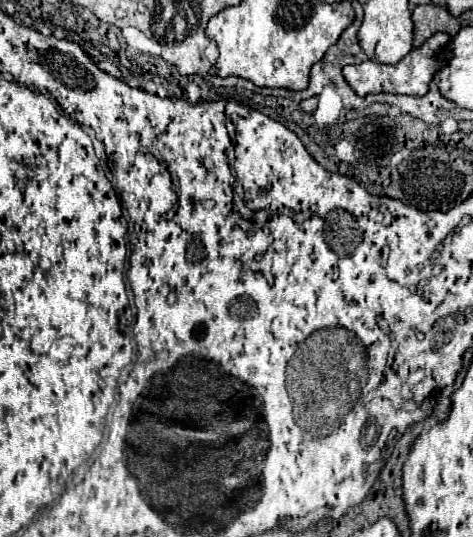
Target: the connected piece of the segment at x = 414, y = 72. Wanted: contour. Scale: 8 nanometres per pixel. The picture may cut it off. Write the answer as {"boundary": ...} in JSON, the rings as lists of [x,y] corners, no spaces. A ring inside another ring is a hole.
{"boundary":[[[434,34],[430,40],[426,40],[420,48],[414,48],[406,58],[402,58],[398,64],[378,64],[374,60],[366,60],[358,66],[346,66],[342,70],[346,82],[352,86],[352,90],[358,96],[376,94],[376,92],[392,92],[392,94],[408,94],[408,96],[424,96],[428,92],[428,84],[436,70],[442,66],[442,60],[438,54],[448,46],[450,36],[446,34]]]}

